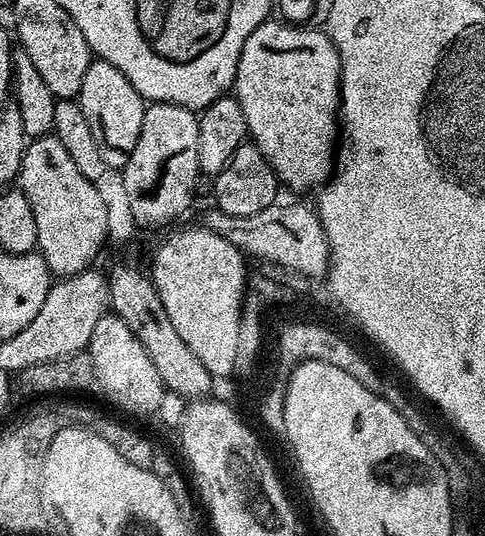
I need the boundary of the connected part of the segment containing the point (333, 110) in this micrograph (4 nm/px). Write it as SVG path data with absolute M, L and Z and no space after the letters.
M268 21L263 23L256 31L249 33L249 41L245 41L245 49L241 49L241 57L237 61L237 77L235 78L235 86L233 88L233 97L241 105L241 113L245 113L245 125L247 126L247 134L249 136L250 142L255 144L255 147L261 151L263 157L268 165L271 166L273 173L275 174L276 179L279 180L280 184L284 188L287 187L291 191L311 191L314 192L316 189L324 186L327 180L332 178L333 168L335 165L335 160L337 158L337 146L335 147L335 138L338 140L341 135L341 123L337 116L341 111L341 100L339 97L339 74L341 73L341 61L339 60L339 54L335 48L335 43L331 39L330 35L327 34L326 30L323 29L312 29L310 27L293 27L282 21Z

